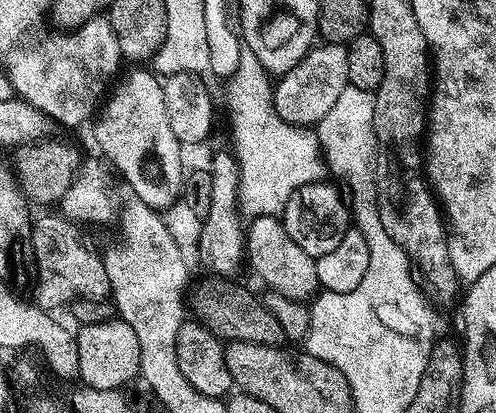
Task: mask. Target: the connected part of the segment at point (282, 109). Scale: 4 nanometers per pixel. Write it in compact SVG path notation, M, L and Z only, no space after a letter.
M323 42L310 48L310 52L294 68L277 80L272 107L279 116L288 118L289 126L313 128L332 109L336 97L347 87L348 61L346 47Z

